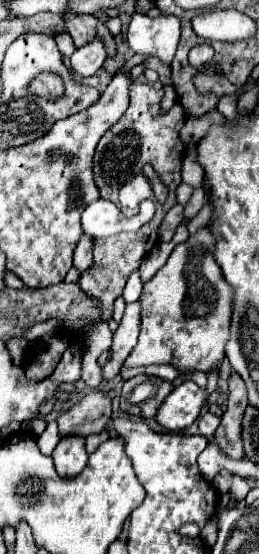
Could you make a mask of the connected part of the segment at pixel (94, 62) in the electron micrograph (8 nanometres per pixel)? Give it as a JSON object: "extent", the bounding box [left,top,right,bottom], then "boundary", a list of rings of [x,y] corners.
{"extent":[71,42,105,76],"boundary":[[[93,42],[89,46],[83,46],[81,50],[75,50],[71,56],[71,70],[79,76],[93,76],[105,62],[105,46],[101,42]]]}

